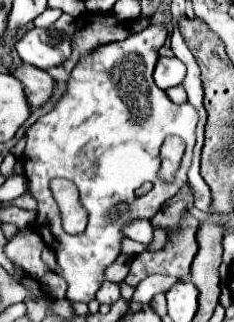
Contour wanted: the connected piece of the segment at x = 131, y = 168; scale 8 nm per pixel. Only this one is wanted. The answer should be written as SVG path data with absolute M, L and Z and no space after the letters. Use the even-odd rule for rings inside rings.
M149 24L145 30L131 34L127 40L105 44L105 46L97 48L93 54L83 56L77 62L77 66L73 68L73 72L67 80L67 90L61 96L61 100L57 100L55 108L49 114L41 116L33 126L27 128L27 134L25 134L27 148L25 148L23 168L25 168L25 178L27 178L27 190L37 200L37 218L35 218L37 226L31 226L31 228L37 230L43 236L43 240L47 242L47 246L55 252L59 268L61 268L61 276L65 278L65 282L69 286L67 300L71 300L71 302L89 304L95 298L95 292L99 290L99 286L103 282L103 270L109 264L113 264L115 258L119 256L119 250L121 250L119 246L123 240L121 226L135 218L153 218L159 212L159 206L163 202L167 202L169 198L173 198L187 184L187 172L191 166L191 154L193 154L193 146L195 146L195 126L197 126L199 114L187 102L181 106L173 104L167 98L167 94L163 90L159 90L153 82L153 68L159 58L157 52L165 44L165 40L167 40L165 26ZM167 136L179 136L185 142L183 162L179 166L175 182L169 186L157 178L159 148ZM61 176L75 182L75 186L79 190L79 202L89 214L87 230L77 236L71 236L63 230L61 212L59 212L59 206L49 188L51 180L61 178ZM143 182L151 182L153 188L147 192L147 196L135 196L135 190ZM119 206L125 206L125 212L115 216L113 212Z

